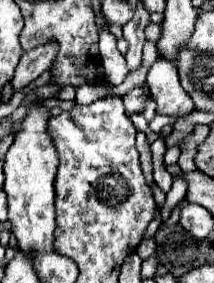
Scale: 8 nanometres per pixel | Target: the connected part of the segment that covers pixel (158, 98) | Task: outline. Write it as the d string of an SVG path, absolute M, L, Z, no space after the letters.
M157 58L157 62L151 66L147 74L147 86L151 98L157 104L157 114L187 116L195 110L189 94L179 84L177 68L171 62Z

